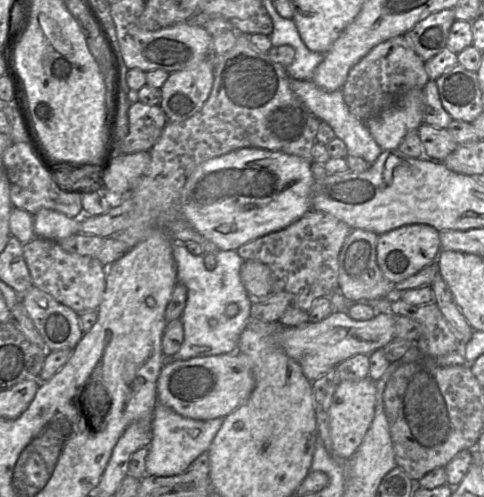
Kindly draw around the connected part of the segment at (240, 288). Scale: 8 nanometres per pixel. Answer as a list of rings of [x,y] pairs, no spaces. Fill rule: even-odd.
[[[173,243],[177,282],[186,286],[187,301],[180,317],[184,328],[184,341],[179,351],[166,360],[188,360],[194,357],[231,354],[238,349],[240,336],[251,320],[250,310],[253,303],[253,298],[246,291],[240,277],[244,259],[236,250],[218,250],[215,256],[217,264],[210,271],[205,267],[204,255],[193,255],[185,244]],[[229,304],[236,304],[239,307],[237,315],[226,316],[225,310]],[[213,318],[218,320],[215,328],[209,325],[210,319]]]

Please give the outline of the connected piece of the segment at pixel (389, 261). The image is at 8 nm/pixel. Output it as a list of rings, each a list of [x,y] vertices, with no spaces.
[[[410,224],[393,229],[377,240],[377,264],[383,275],[393,285],[420,272],[436,262],[441,252],[440,232],[427,224]]]

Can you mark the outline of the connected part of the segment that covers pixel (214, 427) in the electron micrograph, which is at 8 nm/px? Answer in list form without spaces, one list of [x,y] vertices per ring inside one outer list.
[[[158,403],[152,420],[152,440],[146,458],[146,475],[167,477],[186,472],[196,458],[208,451],[223,420],[222,417],[204,421],[186,418]]]

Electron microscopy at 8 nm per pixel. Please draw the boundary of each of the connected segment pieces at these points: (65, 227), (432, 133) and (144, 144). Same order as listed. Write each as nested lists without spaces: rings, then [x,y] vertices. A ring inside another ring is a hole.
[[[41,209],[33,215],[36,237],[56,242],[80,232],[79,219],[71,218],[51,209]]]
[[[422,123],[417,131],[424,156],[430,160],[442,162],[459,146],[447,128],[441,129]]]
[[[140,101],[128,109],[129,132],[121,142],[121,154],[149,151],[160,137],[168,120],[160,105]]]

